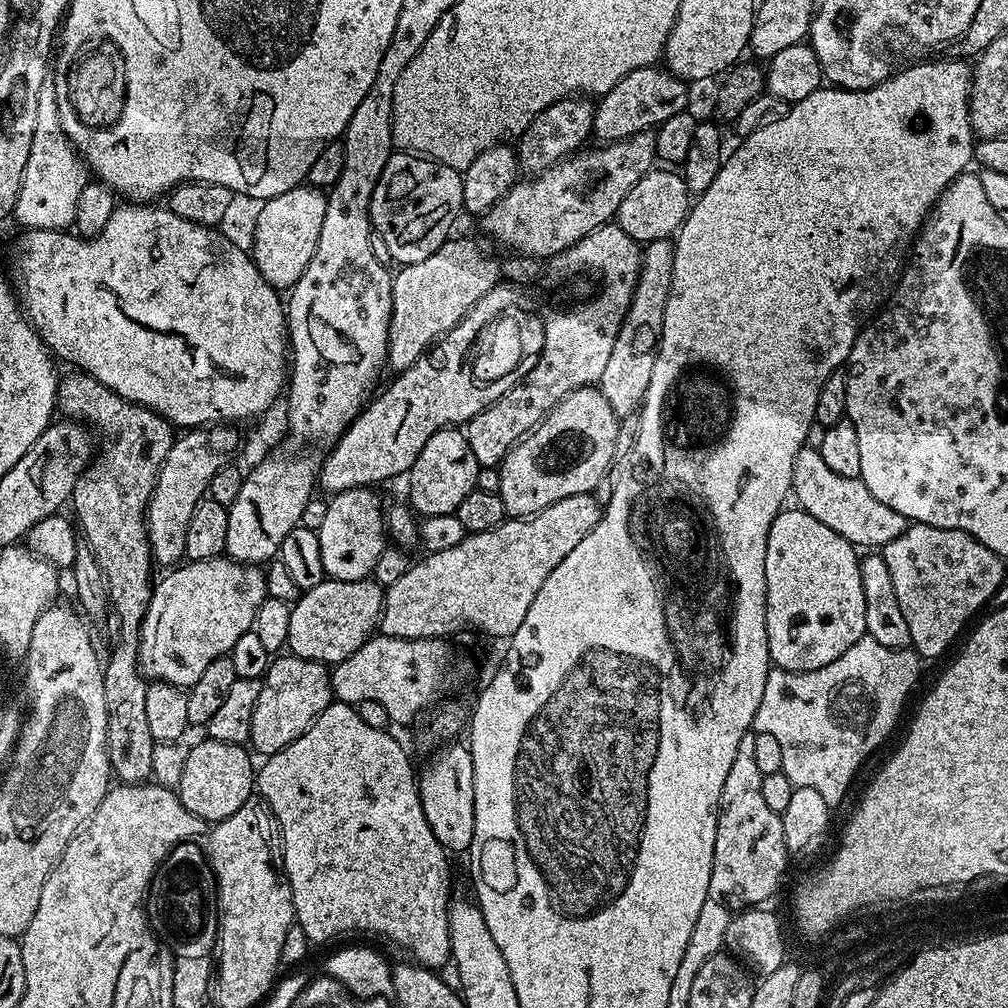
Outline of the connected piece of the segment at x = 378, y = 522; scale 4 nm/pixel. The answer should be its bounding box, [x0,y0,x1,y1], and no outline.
[318,487,386,582]

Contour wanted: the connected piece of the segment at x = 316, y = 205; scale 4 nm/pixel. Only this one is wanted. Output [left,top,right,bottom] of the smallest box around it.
[252,186,326,290]

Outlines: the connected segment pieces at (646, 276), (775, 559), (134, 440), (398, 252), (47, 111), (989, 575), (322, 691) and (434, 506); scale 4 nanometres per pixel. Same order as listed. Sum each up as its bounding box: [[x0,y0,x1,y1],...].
[[598,239,676,417],[766,506,866,672],[56,370,174,784],[368,150,464,265],[14,82,89,230],[882,523,1005,661],[250,655,334,758],[406,427,480,518]]

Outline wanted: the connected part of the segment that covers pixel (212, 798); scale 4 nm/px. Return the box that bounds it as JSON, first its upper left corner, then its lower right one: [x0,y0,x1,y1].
[178,739,254,822]

